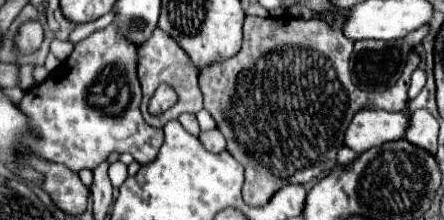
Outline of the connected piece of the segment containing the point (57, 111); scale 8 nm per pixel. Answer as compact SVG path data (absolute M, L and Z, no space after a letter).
M109 24L107 28L97 30L79 44L75 44L75 50L65 60L65 64L61 62L59 68L55 68L47 76L47 80L41 82L37 88L27 90L25 98L19 102L19 108L31 118L31 124L39 128L43 140L43 142L27 140L31 152L33 154L41 152L41 158L65 164L73 172L79 172L83 168L93 170L113 152L119 154L129 152L141 166L155 160L163 144L163 130L149 126L139 110L143 94L137 78L137 60L139 60L137 50L139 50L137 44L131 44L119 32L119 28L115 28L115 24Z

